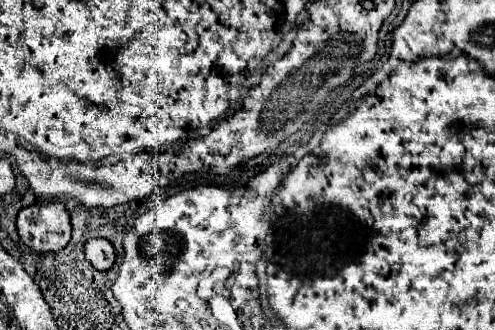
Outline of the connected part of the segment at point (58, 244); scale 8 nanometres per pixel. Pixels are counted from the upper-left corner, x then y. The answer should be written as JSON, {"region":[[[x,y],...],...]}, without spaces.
{"region":[[[60,200],[22,208],[16,226],[22,242],[36,252],[62,250],[72,236],[70,214]]]}

